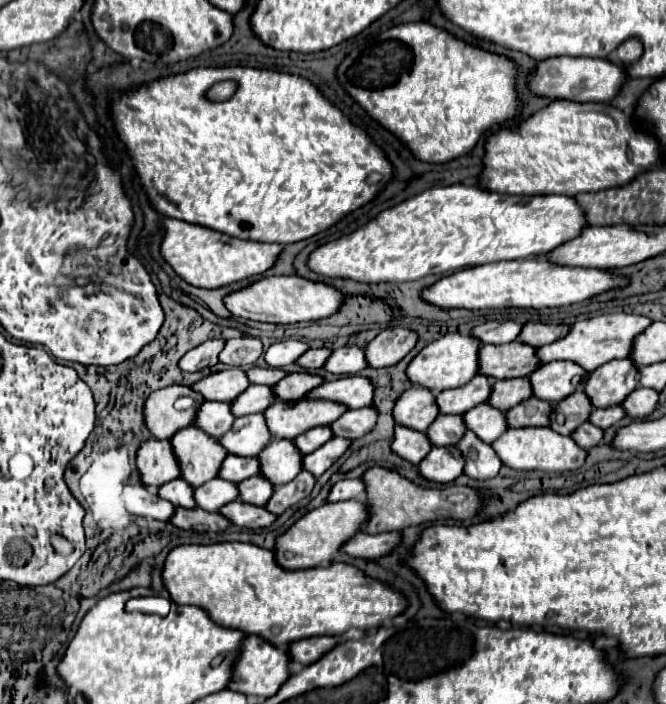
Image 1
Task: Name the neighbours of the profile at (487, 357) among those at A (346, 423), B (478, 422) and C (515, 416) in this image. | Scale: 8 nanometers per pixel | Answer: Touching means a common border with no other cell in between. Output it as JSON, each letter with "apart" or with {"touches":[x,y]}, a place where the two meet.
{"A":"apart","B":"apart","C":"apart"}

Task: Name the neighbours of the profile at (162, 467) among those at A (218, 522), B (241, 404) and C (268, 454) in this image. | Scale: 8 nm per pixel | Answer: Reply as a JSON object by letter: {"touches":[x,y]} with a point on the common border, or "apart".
{"A":"apart","B":"apart","C":"apart"}

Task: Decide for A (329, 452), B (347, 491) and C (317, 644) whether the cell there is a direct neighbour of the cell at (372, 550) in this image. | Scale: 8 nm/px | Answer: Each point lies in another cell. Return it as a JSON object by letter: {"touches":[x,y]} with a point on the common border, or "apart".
{"A":"apart","B":"apart","C":"apart"}

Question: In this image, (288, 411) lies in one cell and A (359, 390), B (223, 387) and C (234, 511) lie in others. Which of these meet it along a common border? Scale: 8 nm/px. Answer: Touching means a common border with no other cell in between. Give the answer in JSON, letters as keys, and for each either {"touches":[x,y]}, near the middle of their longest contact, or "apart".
{"A":{"touches":[329,400]},"B":"apart","C":"apart"}

